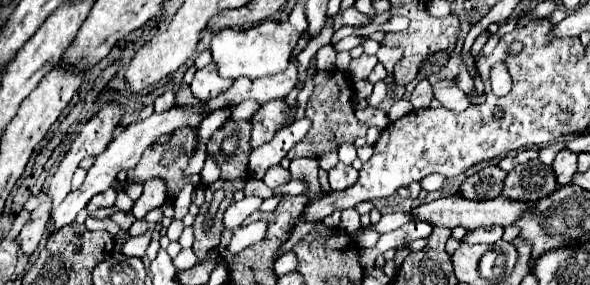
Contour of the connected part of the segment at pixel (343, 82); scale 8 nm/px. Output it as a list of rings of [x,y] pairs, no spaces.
[[[318,71],[314,75],[314,93],[308,99],[308,107],[306,107],[306,117],[312,121],[311,128],[305,138],[296,144],[294,149],[290,149],[288,153],[292,153],[292,159],[300,157],[320,157],[322,154],[339,149],[342,143],[354,143],[354,139],[364,137],[368,125],[360,123],[354,117],[352,111],[352,83],[348,83],[348,79],[344,77],[342,71]]]

